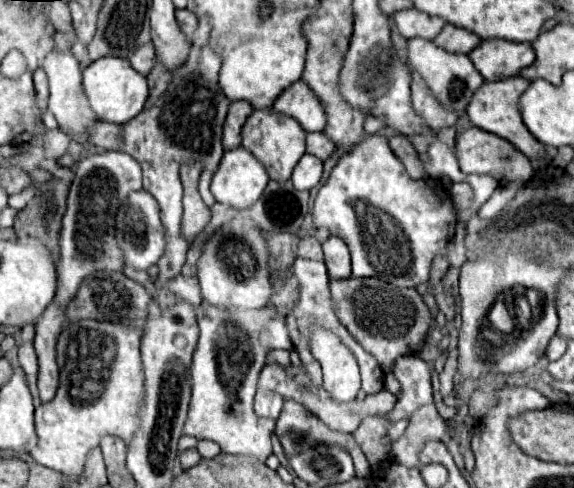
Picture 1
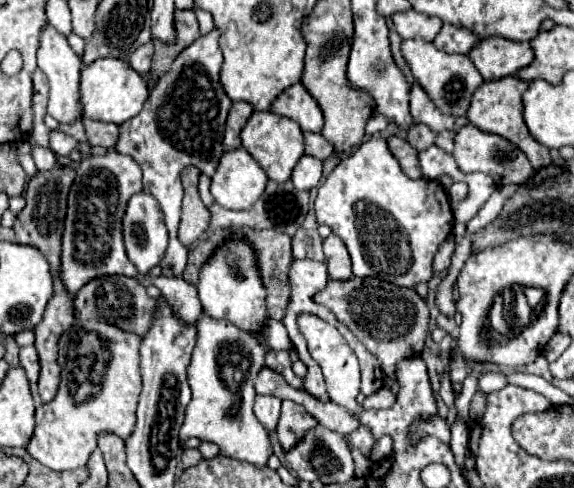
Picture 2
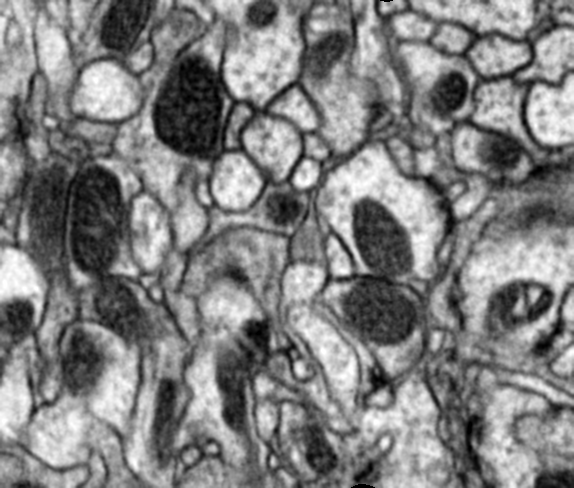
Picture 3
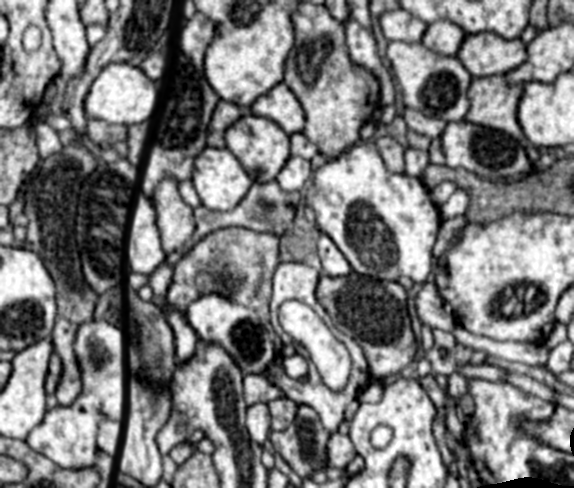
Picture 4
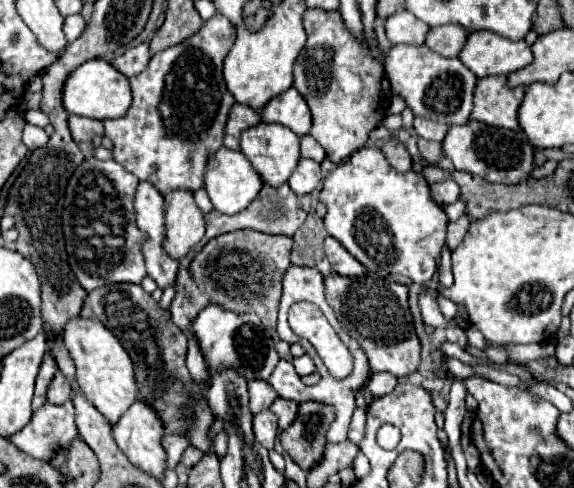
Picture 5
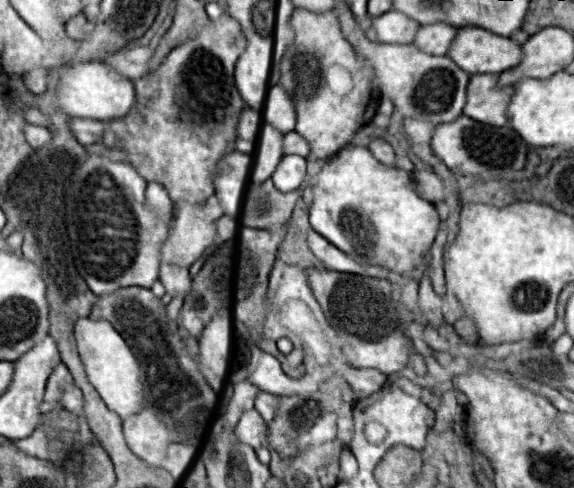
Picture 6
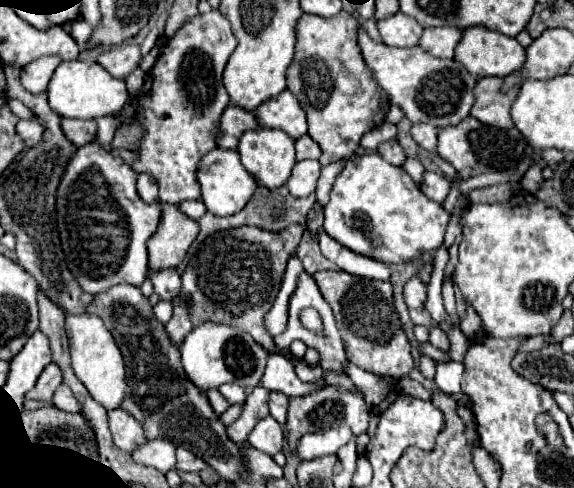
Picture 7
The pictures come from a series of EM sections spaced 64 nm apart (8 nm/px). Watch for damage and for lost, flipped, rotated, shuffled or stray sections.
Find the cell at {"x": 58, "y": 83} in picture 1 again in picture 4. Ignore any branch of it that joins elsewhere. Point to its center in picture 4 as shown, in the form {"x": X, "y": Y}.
{"x": 62, "y": 17}

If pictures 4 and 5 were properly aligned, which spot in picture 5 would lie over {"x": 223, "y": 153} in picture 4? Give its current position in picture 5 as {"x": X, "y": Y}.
{"x": 238, "y": 155}

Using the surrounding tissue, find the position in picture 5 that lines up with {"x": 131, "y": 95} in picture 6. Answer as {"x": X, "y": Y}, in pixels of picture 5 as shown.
{"x": 125, "y": 93}

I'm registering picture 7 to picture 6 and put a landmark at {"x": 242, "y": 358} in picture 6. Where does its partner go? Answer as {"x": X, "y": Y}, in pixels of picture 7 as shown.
{"x": 256, "y": 362}

